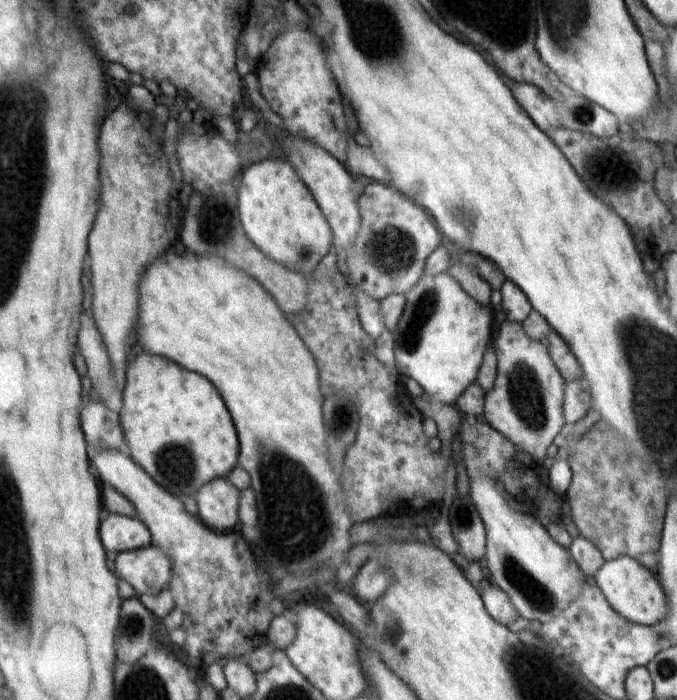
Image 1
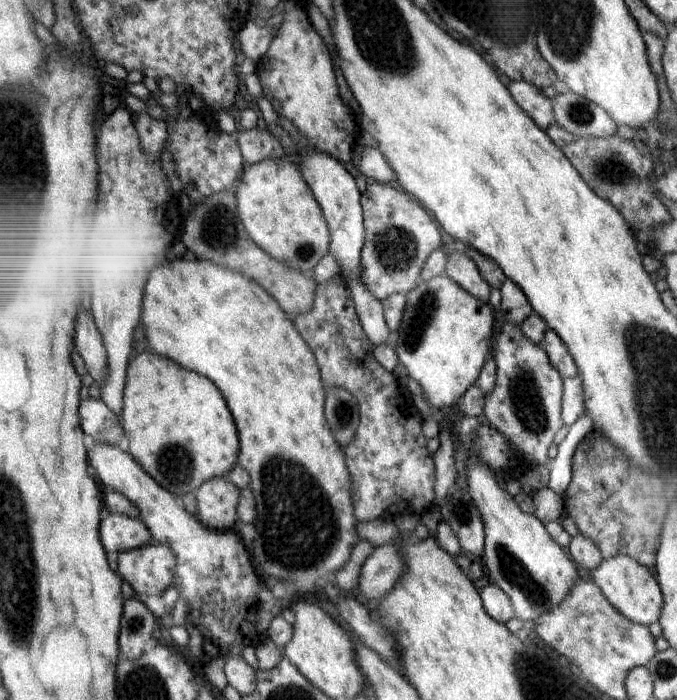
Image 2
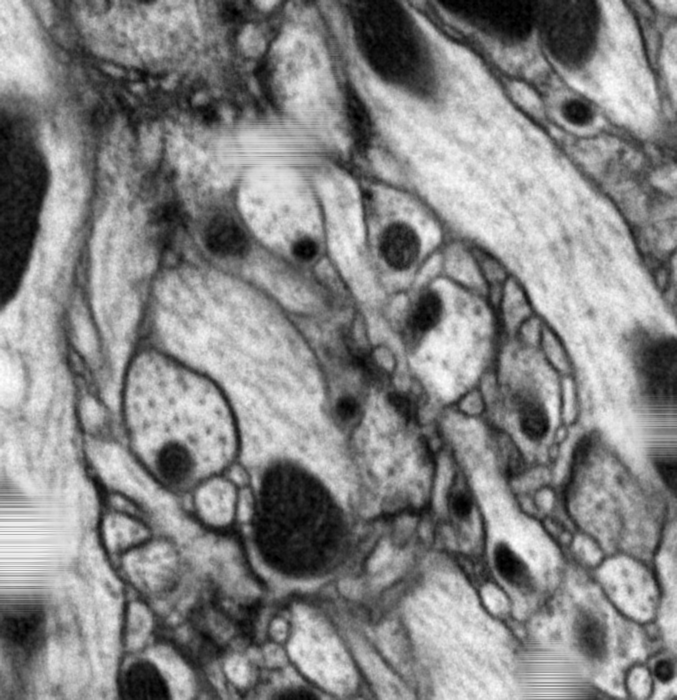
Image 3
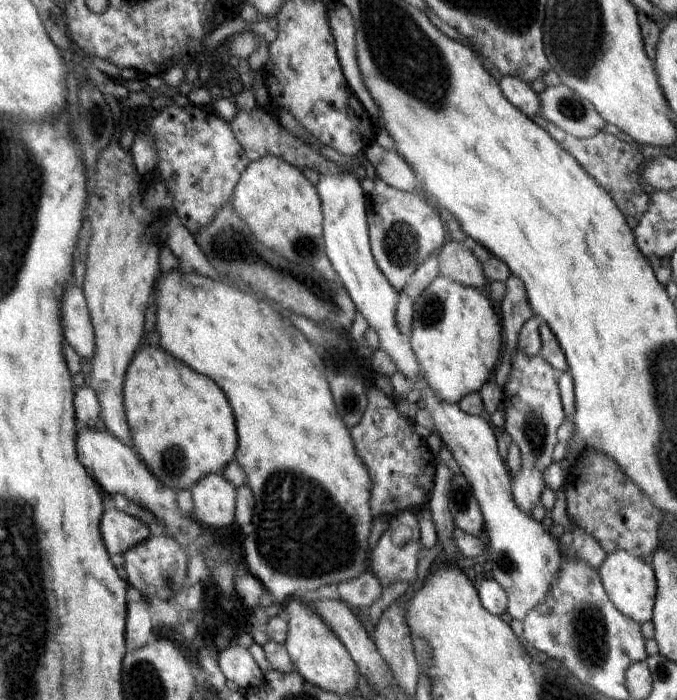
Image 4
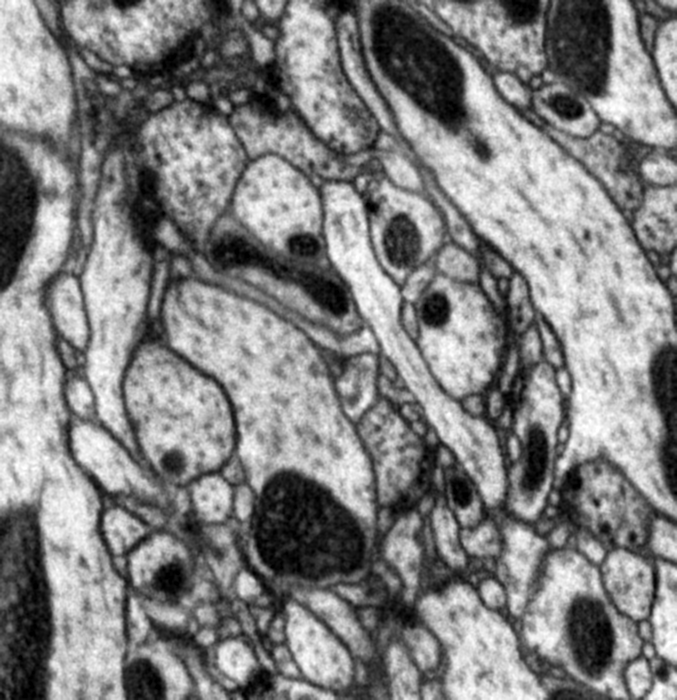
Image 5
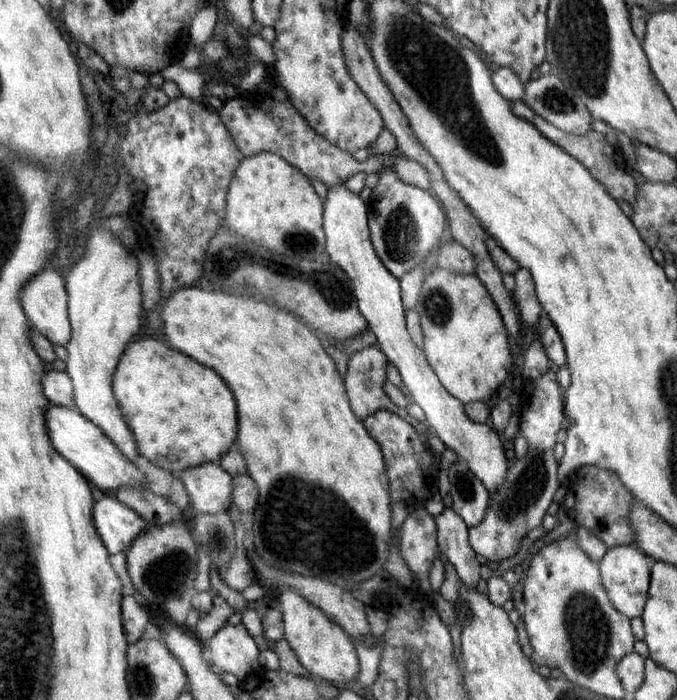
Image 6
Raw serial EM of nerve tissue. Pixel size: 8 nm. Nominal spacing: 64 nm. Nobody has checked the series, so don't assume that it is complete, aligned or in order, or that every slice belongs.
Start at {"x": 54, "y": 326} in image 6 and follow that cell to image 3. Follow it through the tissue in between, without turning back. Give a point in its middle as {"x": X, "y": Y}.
{"x": 85, "y": 336}

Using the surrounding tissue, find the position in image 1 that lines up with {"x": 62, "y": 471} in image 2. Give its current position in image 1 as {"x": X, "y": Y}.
{"x": 62, "y": 471}

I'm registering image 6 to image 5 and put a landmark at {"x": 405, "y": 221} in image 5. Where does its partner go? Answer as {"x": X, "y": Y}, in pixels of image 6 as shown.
{"x": 404, "y": 217}

